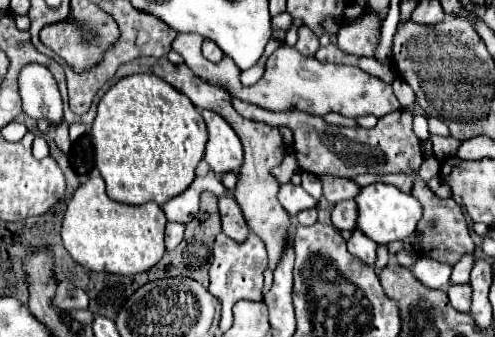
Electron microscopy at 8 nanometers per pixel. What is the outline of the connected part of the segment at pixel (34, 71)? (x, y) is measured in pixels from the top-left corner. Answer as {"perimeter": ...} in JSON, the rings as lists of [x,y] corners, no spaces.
{"perimeter":[[[37,63],[25,65],[19,73],[19,91],[21,91],[21,97],[23,97],[23,111],[29,117],[33,117],[33,119],[45,117],[45,119],[53,121],[53,125],[57,125],[63,119],[63,101],[61,101],[57,83],[55,83],[55,79],[53,79],[53,75],[47,67],[37,65]]]}

